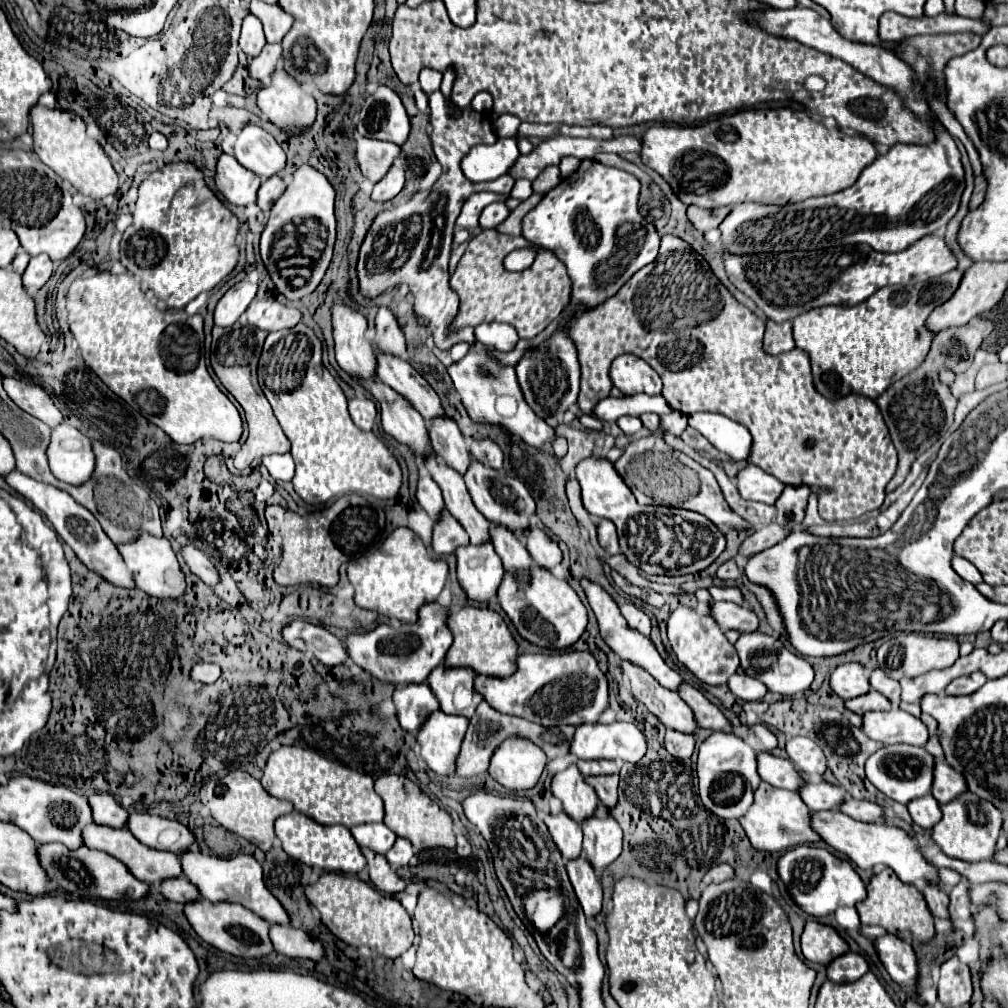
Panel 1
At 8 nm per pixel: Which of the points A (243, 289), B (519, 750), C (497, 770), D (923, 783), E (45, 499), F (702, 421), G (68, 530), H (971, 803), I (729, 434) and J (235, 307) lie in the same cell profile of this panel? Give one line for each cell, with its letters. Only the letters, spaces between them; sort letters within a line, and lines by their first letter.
A J
B C
D
E G
F I
H

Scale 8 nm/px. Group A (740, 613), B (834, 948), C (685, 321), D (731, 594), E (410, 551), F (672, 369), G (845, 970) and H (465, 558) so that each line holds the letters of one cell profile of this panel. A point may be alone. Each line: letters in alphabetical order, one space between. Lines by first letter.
A
B
C F
D
E
G
H

